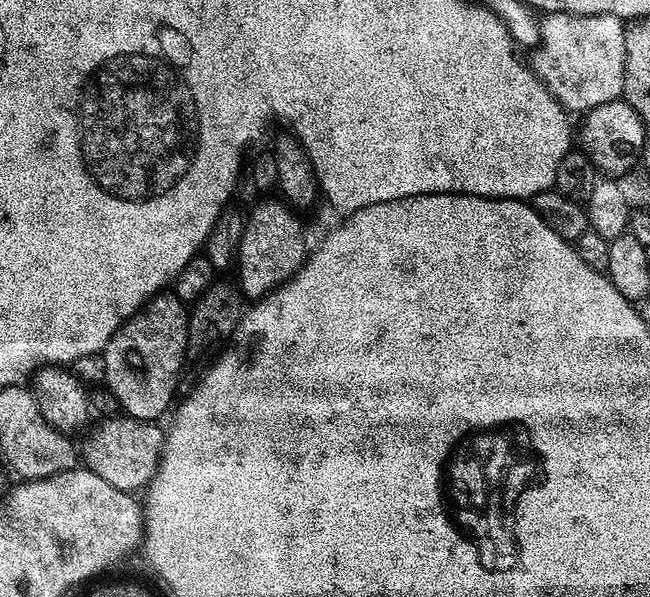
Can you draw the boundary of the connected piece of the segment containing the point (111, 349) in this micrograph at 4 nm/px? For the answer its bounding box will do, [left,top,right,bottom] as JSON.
[104,294,189,421]

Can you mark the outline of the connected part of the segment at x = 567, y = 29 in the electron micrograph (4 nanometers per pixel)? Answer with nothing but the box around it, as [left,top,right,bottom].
[534,12,625,114]

